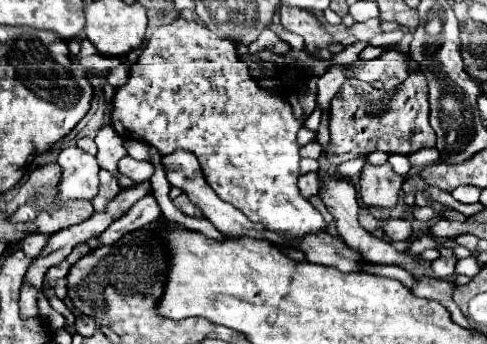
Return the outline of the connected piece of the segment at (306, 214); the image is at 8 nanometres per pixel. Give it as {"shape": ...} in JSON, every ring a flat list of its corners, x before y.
{"shape":[[178,17,170,25,158,27,144,43,138,61,130,67,126,85,116,89,112,101,112,127,122,139,142,141,158,149,160,155,186,149,200,161,202,175,214,193,240,209,250,221,280,233,284,239,304,237,326,229,322,215,306,201,296,181,300,177,300,145,296,133,302,123,294,117,284,95,260,89,250,77,248,65,238,59,236,43,214,35,194,17]]}

